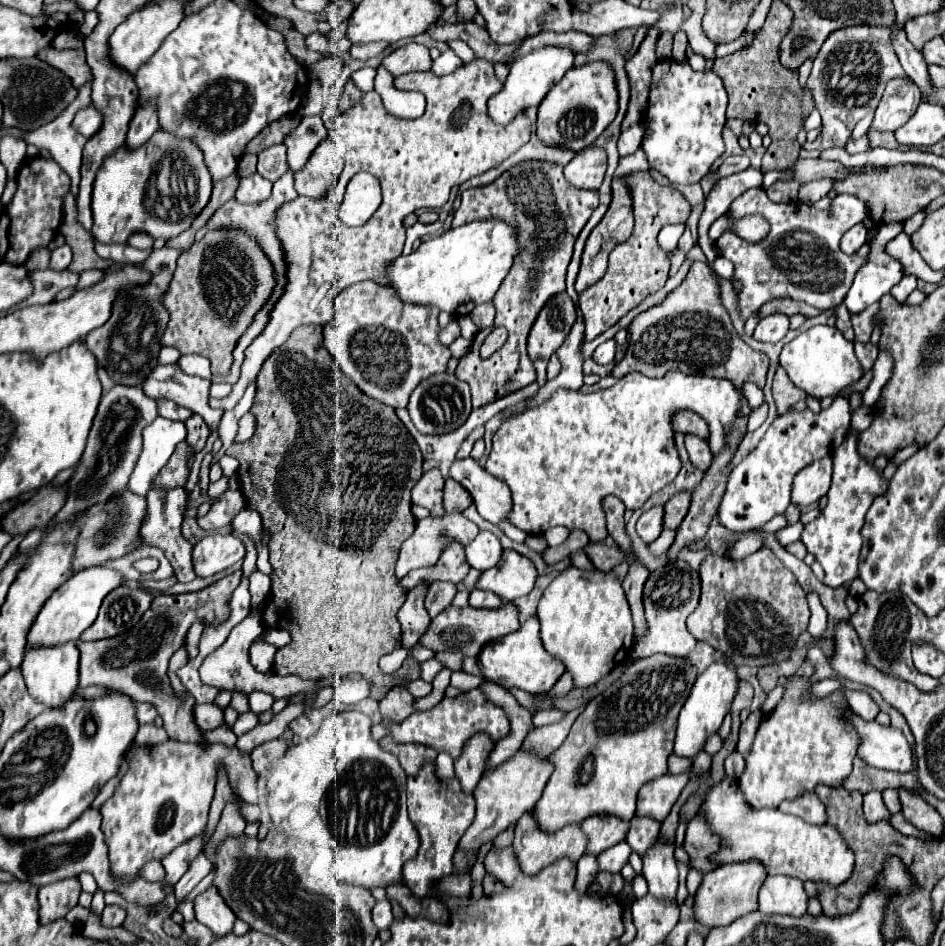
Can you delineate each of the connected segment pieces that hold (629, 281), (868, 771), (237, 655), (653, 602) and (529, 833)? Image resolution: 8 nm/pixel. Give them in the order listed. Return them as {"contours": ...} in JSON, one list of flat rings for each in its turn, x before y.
{"contours":[[[632,172,622,176,622,180,626,188,630,188,636,226,632,236,622,244,616,244,610,252,606,274,580,294,580,310,584,314,586,340,594,340,616,320,620,320,628,310,638,306,646,296,654,294,666,284,670,260,668,254,658,248,656,236,666,224,686,224,692,210,682,192,672,186,656,184,648,172]],[[854,758,854,770,852,774,844,780,842,784,846,790,860,790,866,794,868,790,884,790,884,788,910,788,918,790,918,778,910,772,890,772,890,770,880,770,874,766,868,766,862,758]],[[256,608,250,612,250,616,246,616,246,620,242,620,240,624,236,624,228,636,228,640,214,650,200,666,200,678,204,684,216,686,220,690,242,690,242,692,254,692,254,690,264,690,270,692,274,698,288,698,294,694,302,694,302,692,318,692,320,688,328,686,330,680,304,680,300,676,288,676,288,678,270,678,270,674,262,674,256,672,254,666,250,664,250,656,248,656,248,648,252,644,252,640,264,630,262,624,262,612]],[[676,560,672,564,654,570,644,584,644,608,648,620,648,634,634,644,630,656,638,660,662,652,662,654,686,658,698,644,698,640,694,640,694,636,686,628,686,618,690,616,690,612,694,612,698,600,700,600,700,576,686,562]],[[526,812,518,824,516,824,516,830,514,830,514,842,512,842,512,848,516,852,516,858,518,858,518,864,520,864,520,870,528,876,536,876,540,870,544,870,546,866,550,866,552,862,556,862,558,858,570,858,574,864,580,860,580,856,584,854,586,850,586,836,582,834,580,826,578,824,568,824,564,826,562,830,558,830,556,834,546,834,538,828,536,820,532,818,530,812]]]}

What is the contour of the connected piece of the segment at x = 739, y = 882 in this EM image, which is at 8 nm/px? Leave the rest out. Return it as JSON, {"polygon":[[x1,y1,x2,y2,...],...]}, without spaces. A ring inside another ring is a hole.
{"polygon":[[758,860,738,862,738,864,724,864,704,874,704,880,694,896,694,916,696,920,706,926,726,926,732,924,736,918,752,912,758,908,758,890,766,878,766,870]]}

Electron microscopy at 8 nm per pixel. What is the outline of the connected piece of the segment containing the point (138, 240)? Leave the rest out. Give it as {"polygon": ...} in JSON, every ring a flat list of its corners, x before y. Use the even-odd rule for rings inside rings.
{"polygon":[[132,234,130,236,130,246,134,248,142,248,142,250,152,250,152,244,154,244,154,238,150,238,148,234]]}

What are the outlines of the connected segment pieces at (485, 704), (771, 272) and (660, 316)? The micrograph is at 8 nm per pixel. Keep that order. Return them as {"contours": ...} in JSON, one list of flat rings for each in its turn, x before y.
{"contours":[[[474,688,466,694,454,696,454,698,442,698,440,704,436,704,432,710,414,712,410,718,402,720,402,724,390,724,390,720,382,718,382,726,388,728,388,736,398,746,418,742,418,744,426,744,426,746,434,748,436,752,446,752,454,760,458,760,458,756,462,756,462,748,478,732,488,734,494,742,498,742,510,734,510,720,506,716,504,708,490,702,478,688]],[[752,188,732,202,726,216,740,220,750,214,762,214,768,220,770,232,766,238,752,244,742,240,736,232,726,230,716,240,722,258,734,264,734,278,730,282,740,282,742,286,736,294,742,320,748,320,764,302,774,298,802,300,818,310,834,308,844,300,856,270,866,262,866,258,842,254,838,240,846,230,866,218,868,212,862,200,850,194,838,194,828,210,816,210,802,202,776,204,766,196,764,188]],[[694,262,684,282,672,290,660,304,640,312,630,324,632,340,622,362,612,370,614,378,628,372,642,372,648,376,664,376,668,370,686,374,706,374,714,378,728,378,738,388,750,380,764,388,768,372,768,356,752,350,732,328,732,322,720,302,720,292,712,270,704,262]]]}

